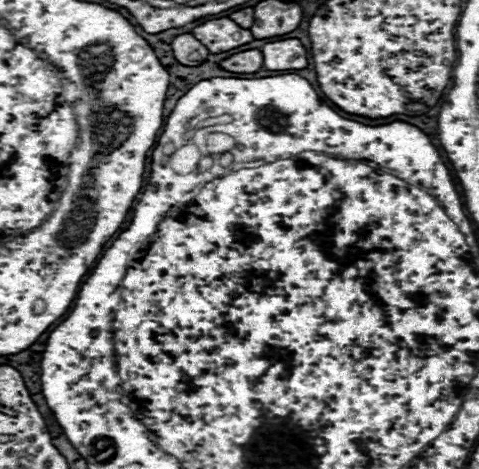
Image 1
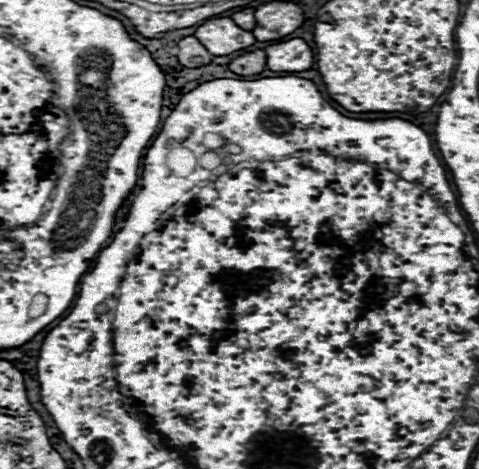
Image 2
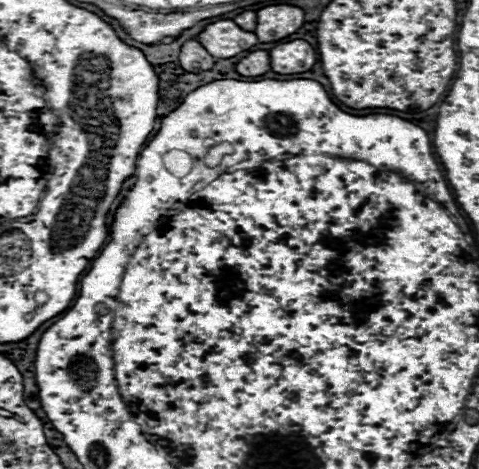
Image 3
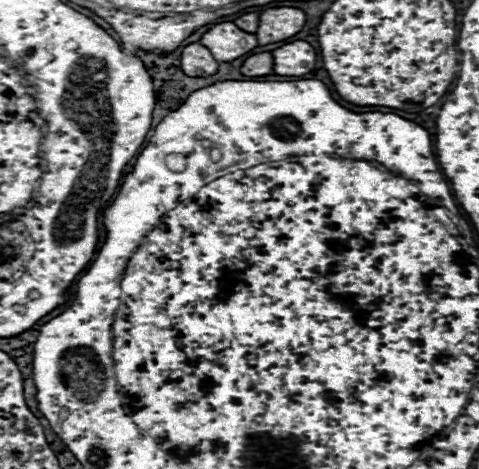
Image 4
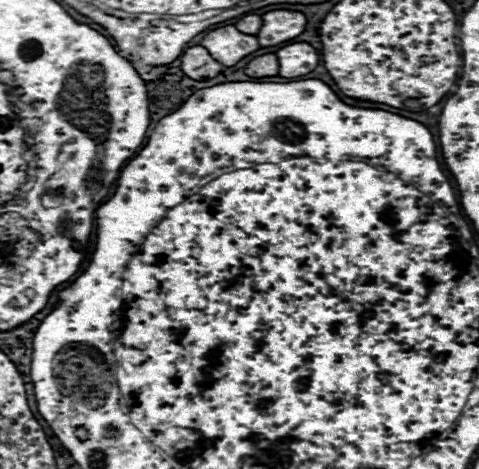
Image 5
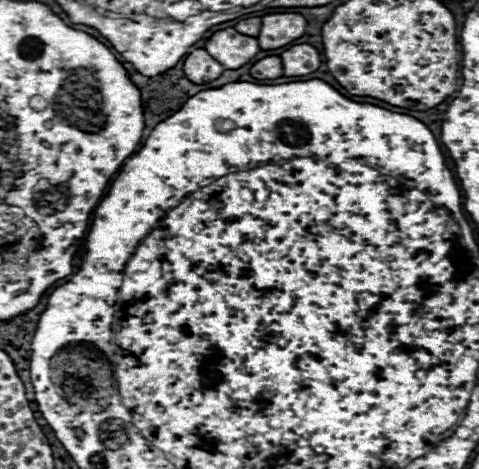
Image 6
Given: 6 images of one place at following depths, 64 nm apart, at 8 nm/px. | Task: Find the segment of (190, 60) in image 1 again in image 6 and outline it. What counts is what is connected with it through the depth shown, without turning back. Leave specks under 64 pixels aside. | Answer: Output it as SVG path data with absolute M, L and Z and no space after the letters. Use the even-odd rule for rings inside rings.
M196 48L186 56L184 72L190 82L206 84L220 78L224 72L224 66L218 60L214 60L204 48Z

